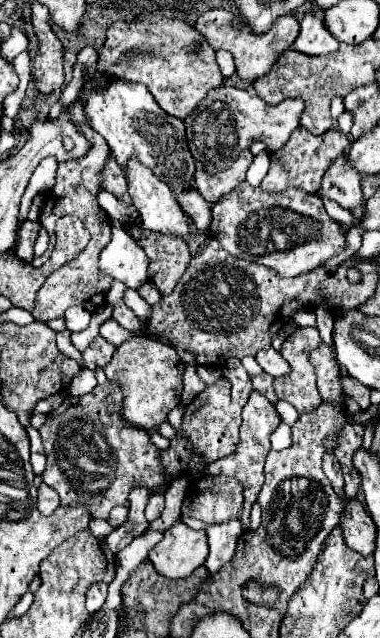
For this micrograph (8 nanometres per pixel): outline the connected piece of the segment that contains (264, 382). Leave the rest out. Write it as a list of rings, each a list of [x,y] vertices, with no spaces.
[[[261,374],[261,376],[253,376],[251,378],[253,380],[253,390],[257,390],[259,394],[263,394],[269,402],[277,402],[279,398],[277,398],[277,394],[275,394],[275,390],[273,390],[273,376],[269,376],[269,374]]]

